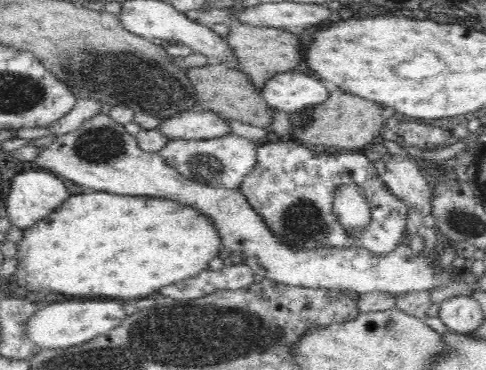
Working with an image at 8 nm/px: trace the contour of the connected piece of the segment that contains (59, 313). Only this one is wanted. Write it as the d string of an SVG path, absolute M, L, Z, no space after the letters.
M47 301L28 326L32 339L40 343L41 347L65 349L105 335L111 329L123 327L127 317L121 301Z

